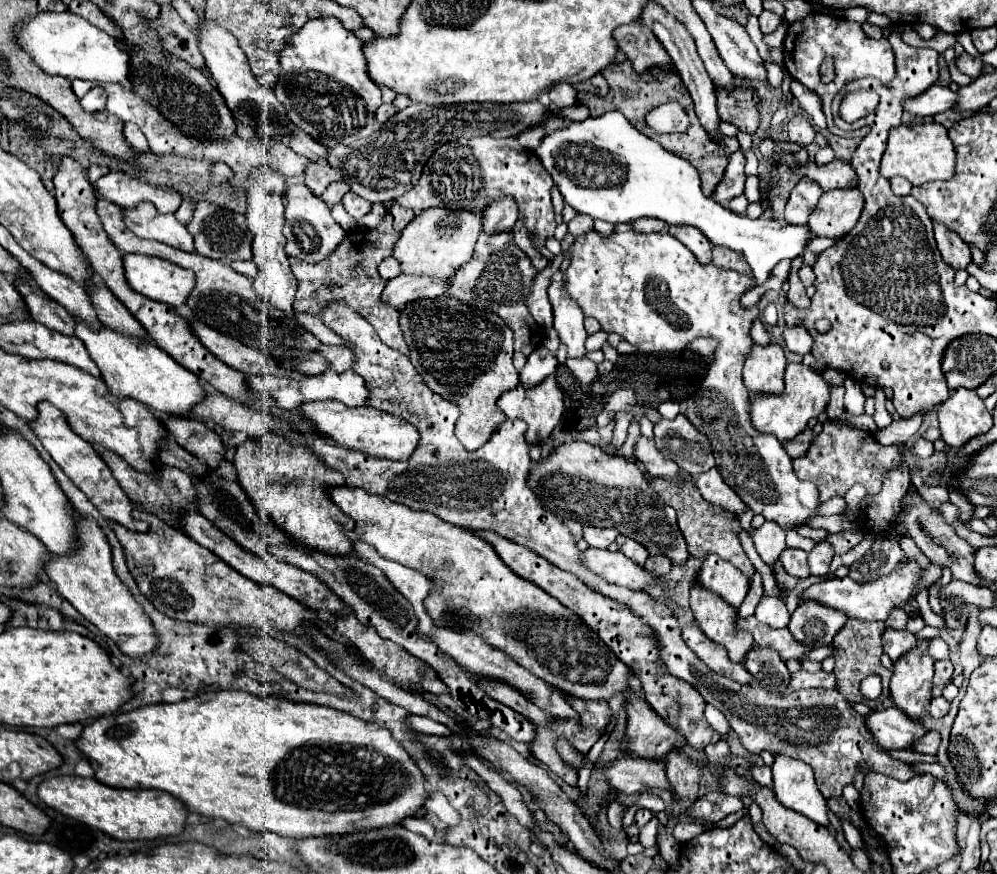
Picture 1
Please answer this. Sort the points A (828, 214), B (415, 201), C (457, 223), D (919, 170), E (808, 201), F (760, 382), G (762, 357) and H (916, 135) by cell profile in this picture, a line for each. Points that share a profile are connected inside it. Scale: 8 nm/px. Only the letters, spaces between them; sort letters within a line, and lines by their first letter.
A
B
C
D H
E
F G

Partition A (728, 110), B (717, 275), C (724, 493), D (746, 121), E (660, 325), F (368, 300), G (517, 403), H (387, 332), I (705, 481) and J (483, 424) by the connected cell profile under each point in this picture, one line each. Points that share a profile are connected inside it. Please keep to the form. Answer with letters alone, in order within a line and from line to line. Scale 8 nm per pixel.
A D
B E
C I
F H
G
J

